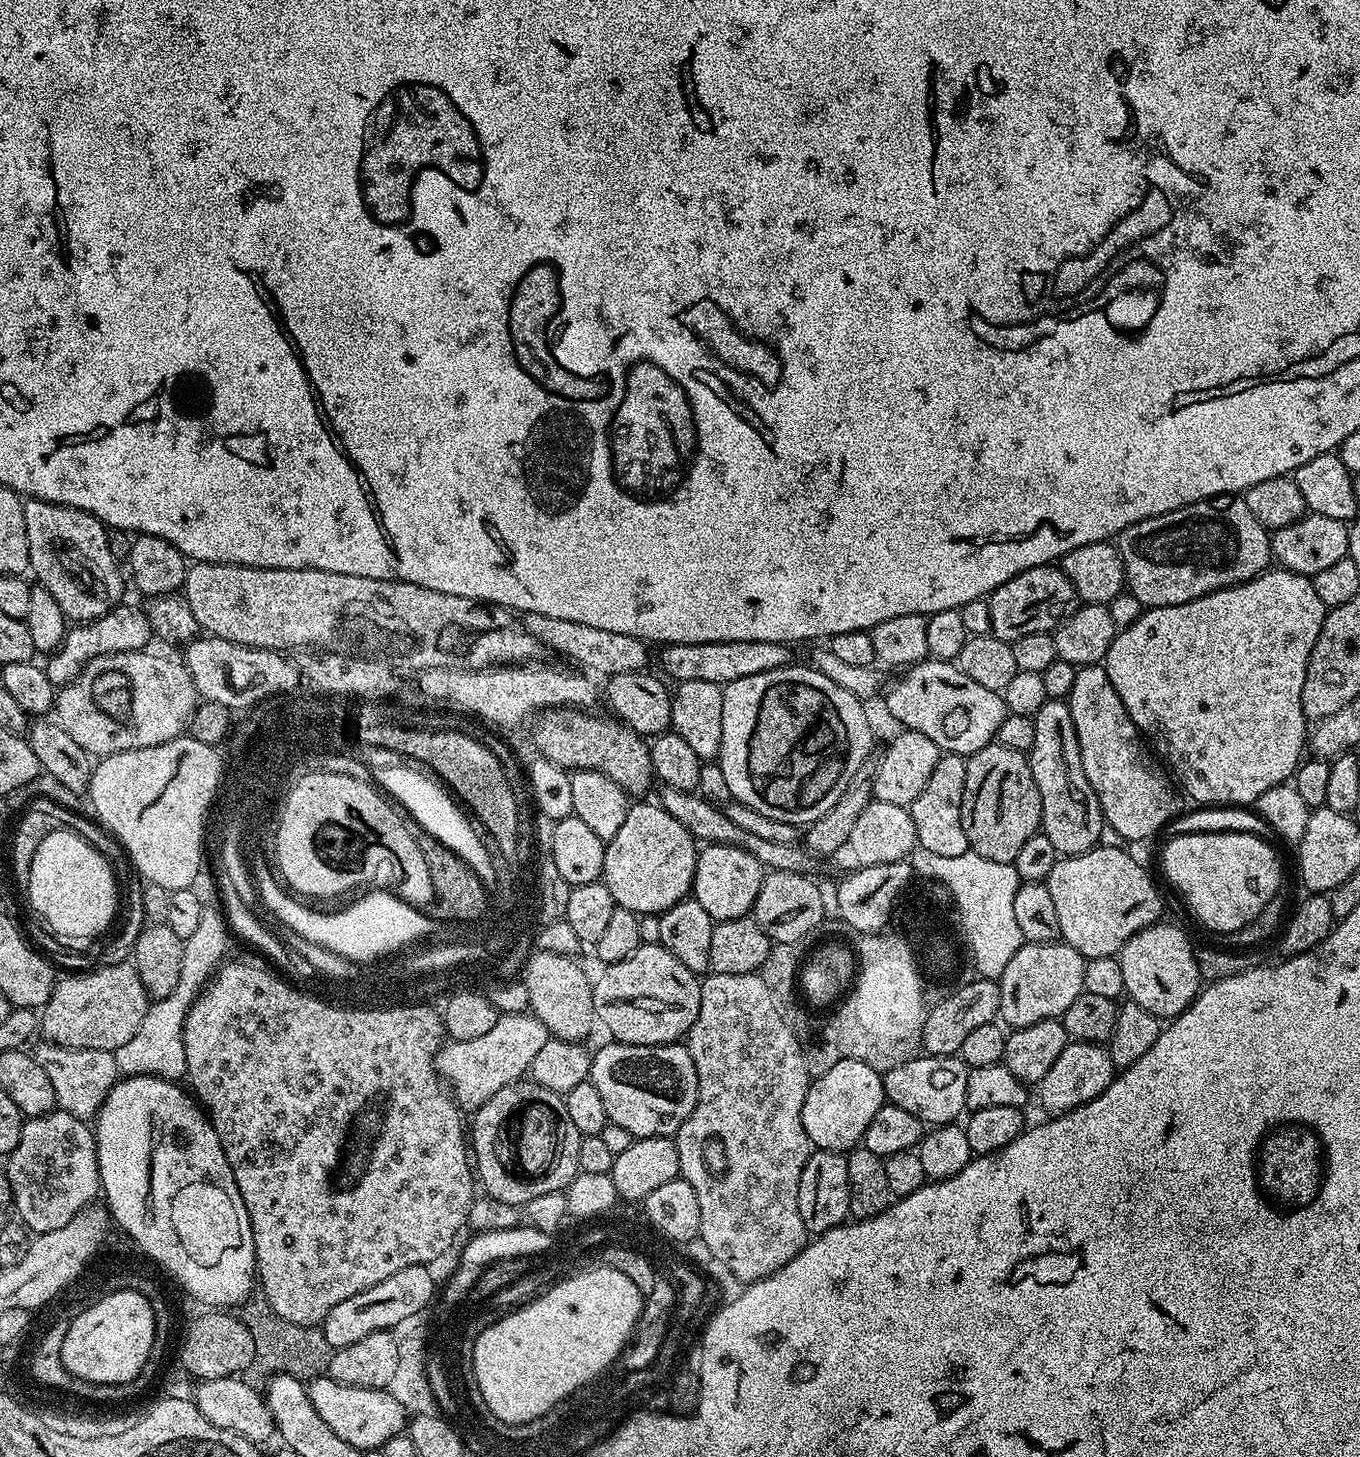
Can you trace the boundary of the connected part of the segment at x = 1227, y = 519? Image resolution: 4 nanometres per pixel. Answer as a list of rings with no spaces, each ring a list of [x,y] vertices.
[[[1225,494],[1146,518],[1121,530],[1115,545],[1120,551],[1120,561],[1124,564],[1127,591],[1132,591],[1133,598],[1144,604],[1145,609],[1178,606],[1196,600],[1199,596],[1208,596],[1219,588],[1245,584],[1273,563],[1269,529],[1260,525],[1254,514],[1250,514],[1240,494]]]

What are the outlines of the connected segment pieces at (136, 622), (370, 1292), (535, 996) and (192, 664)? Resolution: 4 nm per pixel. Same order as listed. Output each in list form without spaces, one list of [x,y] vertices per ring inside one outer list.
[[[117,606],[112,611],[106,613],[102,618],[91,622],[81,623],[79,626],[72,626],[65,631],[64,642],[51,653],[49,664],[46,664],[46,671],[50,682],[53,686],[63,686],[74,679],[87,664],[89,664],[96,656],[113,656],[119,652],[139,652],[149,647],[148,640],[153,639],[152,627],[148,625],[148,617],[143,611],[140,612],[136,608],[124,608],[125,606]]]
[[[416,1267],[398,1270],[398,1274],[370,1286],[362,1294],[354,1294],[354,1298],[346,1298],[346,1302],[338,1302],[322,1325],[326,1342],[334,1350],[345,1348],[366,1338],[366,1334],[391,1330],[402,1318],[425,1311],[434,1298],[428,1295],[428,1284],[416,1284],[412,1276],[416,1276]]]
[[[533,951],[524,961],[522,969],[522,983],[526,986],[531,1015],[540,1021],[549,1037],[571,1042],[583,1041],[583,1036],[594,1025],[590,976],[588,980],[587,974],[576,962],[568,956]]]
[[[214,636],[191,641],[183,652],[182,663],[196,687],[197,697],[218,703],[227,710],[248,708],[279,692],[292,692],[296,687],[299,689],[302,684],[300,673],[293,663],[288,661],[287,664],[281,653],[267,652],[265,648],[243,648],[241,644]]]

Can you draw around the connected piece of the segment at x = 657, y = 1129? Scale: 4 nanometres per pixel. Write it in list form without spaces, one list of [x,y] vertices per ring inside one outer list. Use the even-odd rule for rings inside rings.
[[[607,1042],[590,1056],[590,1079],[595,1086],[609,1121],[622,1130],[630,1130],[634,1138],[642,1136],[675,1137],[682,1122],[696,1105],[696,1071],[687,1047],[674,1044],[622,1044]]]

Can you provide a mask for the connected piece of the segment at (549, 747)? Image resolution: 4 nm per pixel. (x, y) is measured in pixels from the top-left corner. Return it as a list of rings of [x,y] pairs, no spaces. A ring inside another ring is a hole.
[[[575,706],[550,708],[539,713],[535,721],[536,733],[532,736],[540,751],[537,753],[565,770],[600,772],[629,797],[643,797],[640,795],[654,784],[652,754],[645,737],[615,718],[591,716],[590,713]]]

